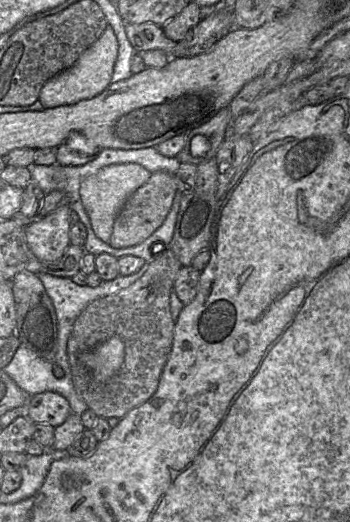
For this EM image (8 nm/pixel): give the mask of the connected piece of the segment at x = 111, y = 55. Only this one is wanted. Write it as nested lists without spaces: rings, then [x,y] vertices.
[[[107,25],[103,34],[81,54],[71,67],[55,75],[43,85],[38,100],[46,109],[95,97],[112,83],[117,56],[118,41],[112,27]]]

